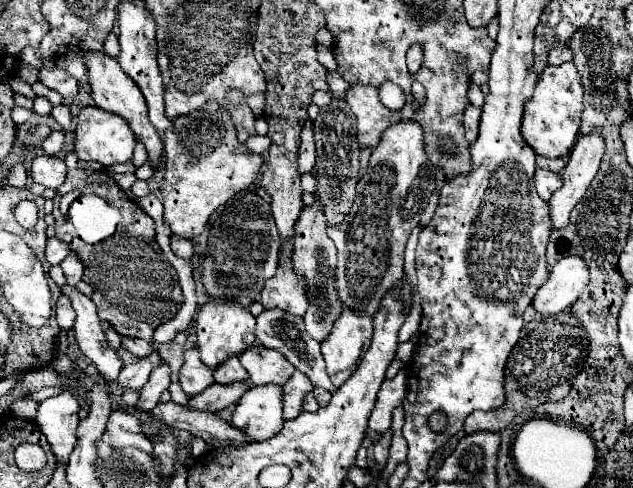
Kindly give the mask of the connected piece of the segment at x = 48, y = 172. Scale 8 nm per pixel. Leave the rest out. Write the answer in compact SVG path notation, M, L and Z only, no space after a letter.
M50 156L34 158L32 168L30 168L30 176L36 184L56 190L66 178L66 164L60 158L50 158Z

